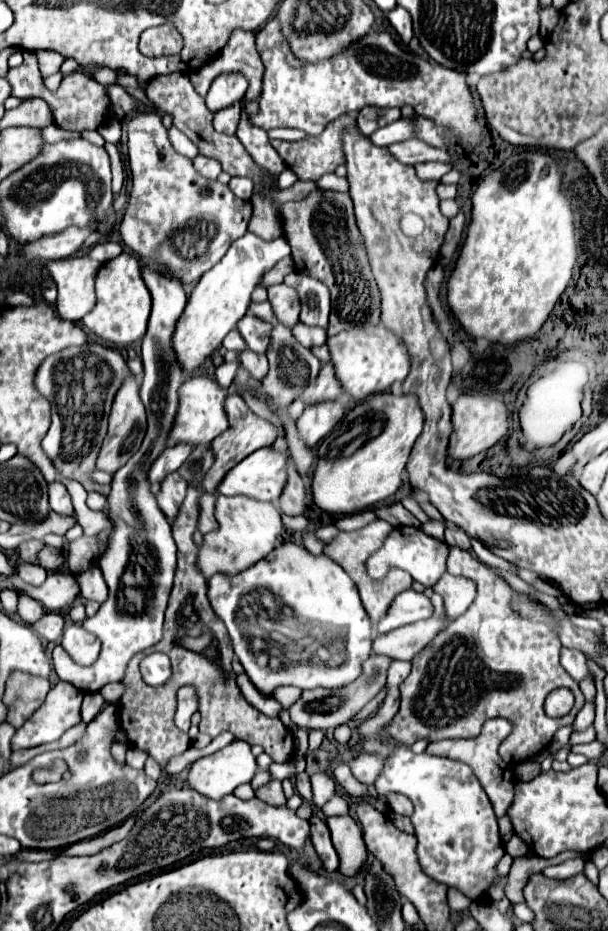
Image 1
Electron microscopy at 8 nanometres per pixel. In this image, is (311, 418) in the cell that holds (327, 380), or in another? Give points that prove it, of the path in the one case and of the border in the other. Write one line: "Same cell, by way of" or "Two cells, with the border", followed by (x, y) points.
Two cells, with the border (306, 405), (316, 404), (317, 402), (337, 401), (338, 399), (343, 399)

